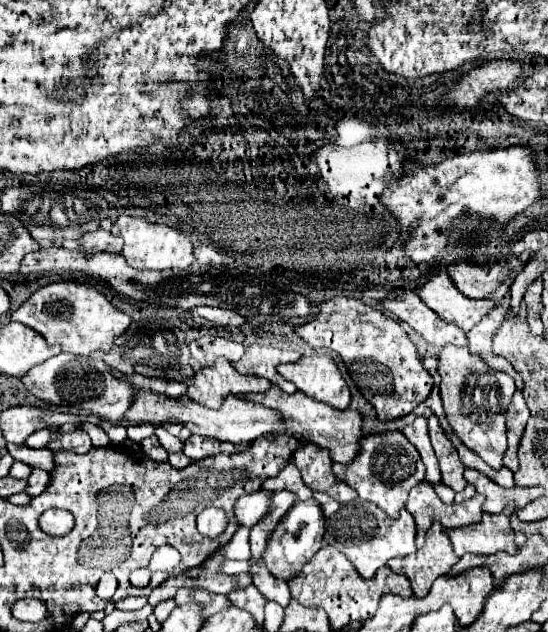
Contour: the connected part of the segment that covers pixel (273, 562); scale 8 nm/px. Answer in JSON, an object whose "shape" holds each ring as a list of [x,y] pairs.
{"shape":[[[295,502],[289,508],[289,512],[281,518],[281,522],[275,526],[275,530],[271,532],[261,560],[265,562],[267,570],[273,576],[287,580],[289,572],[297,574],[301,566],[321,548],[323,534],[325,534],[325,520],[323,520],[321,508],[311,502]]]}

